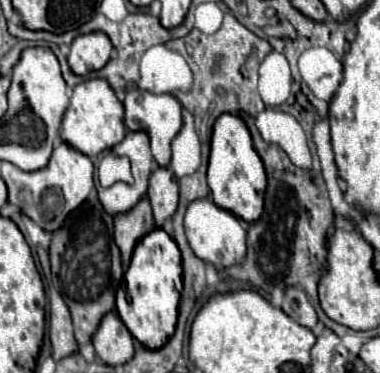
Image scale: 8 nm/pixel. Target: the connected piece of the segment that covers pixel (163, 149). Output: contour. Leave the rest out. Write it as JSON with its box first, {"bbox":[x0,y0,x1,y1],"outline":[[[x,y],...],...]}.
{"bbox":[123,88,181,166],"outline":[[[129,88],[123,100],[125,104],[125,124],[131,130],[143,130],[151,138],[151,152],[159,166],[167,166],[171,160],[171,142],[181,130],[181,102],[173,94],[153,94],[139,88]]]}

